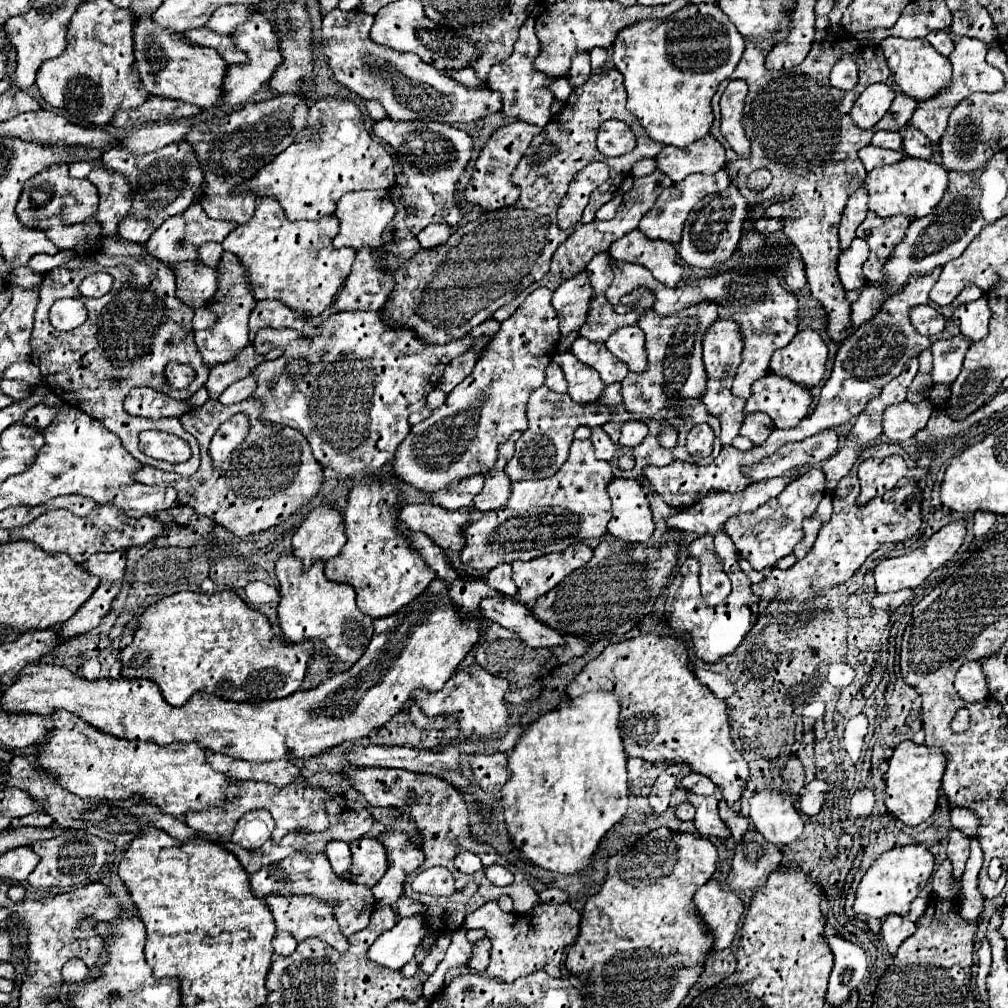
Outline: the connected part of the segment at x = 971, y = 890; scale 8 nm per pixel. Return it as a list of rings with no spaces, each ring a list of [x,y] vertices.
[[[971,838],[971,856],[967,860],[967,866],[961,878],[963,890],[961,890],[961,906],[959,906],[959,912],[967,922],[975,922],[983,910],[983,898],[979,896],[979,890],[977,890],[977,874],[981,870],[981,864],[983,864],[983,854],[981,854],[979,840]]]

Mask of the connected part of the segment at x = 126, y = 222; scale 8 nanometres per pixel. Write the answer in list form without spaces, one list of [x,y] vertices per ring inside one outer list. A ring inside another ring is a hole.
[[[173,142],[149,154],[133,154],[125,146],[115,146],[101,156],[105,168],[121,172],[129,178],[133,188],[133,210],[119,222],[119,236],[125,240],[145,244],[147,238],[171,216],[183,212],[193,200],[203,182],[203,172],[193,154],[193,148],[187,142]],[[163,174],[163,176],[161,176]],[[137,178],[157,178],[159,182],[143,182]],[[161,178],[173,178],[173,190],[163,190]],[[157,184],[157,188],[155,188]]]

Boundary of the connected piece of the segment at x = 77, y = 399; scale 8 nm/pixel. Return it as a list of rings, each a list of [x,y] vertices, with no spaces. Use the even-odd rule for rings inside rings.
[[[103,252],[75,256],[71,258],[71,262],[67,262],[67,266],[59,266],[43,276],[43,282],[39,286],[39,306],[35,310],[35,328],[31,336],[31,362],[39,366],[41,378],[47,378],[49,388],[55,390],[65,404],[77,406],[91,418],[99,420],[107,430],[115,432],[121,438],[123,448],[127,448],[127,452],[133,454],[141,464],[165,472],[193,476],[195,470],[199,468],[199,446],[197,440],[183,430],[179,418],[147,419],[131,416],[123,410],[123,400],[131,388],[151,386],[175,400],[189,400],[191,394],[205,384],[209,368],[203,366],[203,358],[199,356],[193,344],[191,318],[193,318],[191,306],[179,302],[179,298],[175,296],[175,274],[161,260],[153,256],[143,256],[143,258],[107,256]],[[95,270],[109,272],[115,278],[111,292],[107,292],[103,298],[97,300],[81,298],[77,290],[77,282]],[[59,298],[83,300],[89,314],[85,324],[81,324],[73,332],[53,330],[47,314],[51,304]],[[171,360],[193,366],[195,378],[191,386],[187,386],[187,390],[175,390],[167,386],[165,366]],[[143,430],[161,430],[183,438],[191,446],[193,452],[191,458],[183,464],[173,464],[145,456],[137,448],[137,440],[139,440],[137,436]]]

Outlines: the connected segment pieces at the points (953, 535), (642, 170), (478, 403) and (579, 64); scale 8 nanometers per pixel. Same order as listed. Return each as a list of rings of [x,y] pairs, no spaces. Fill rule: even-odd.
[[[955,520],[947,526],[943,526],[939,532],[935,532],[923,548],[917,548],[909,554],[897,556],[897,558],[887,558],[881,560],[875,566],[875,588],[879,594],[887,594],[887,592],[895,592],[895,590],[903,590],[903,588],[917,588],[933,570],[937,570],[939,566],[943,566],[963,544],[965,538],[965,520]]]
[[[645,158],[645,160],[639,160],[639,162],[633,166],[631,176],[633,176],[633,178],[643,178],[643,176],[647,176],[647,174],[651,174],[651,172],[655,172],[655,160]]]
[[[537,288],[507,320],[501,322],[499,332],[491,338],[487,350],[479,356],[473,374],[469,374],[461,384],[457,384],[455,390],[443,402],[443,406],[433,410],[429,418],[411,426],[411,432],[399,444],[397,454],[393,458],[395,476],[427,494],[451,490],[455,482],[461,482],[463,478],[471,478],[475,474],[487,476],[495,468],[499,444],[507,442],[515,430],[527,430],[527,400],[531,392],[545,384],[545,366],[551,362],[559,338],[561,332],[555,308],[551,306],[551,290]]]
[[[589,52],[587,54],[575,54],[575,58],[571,60],[571,74],[569,74],[569,82],[571,86],[579,86],[583,84],[591,74],[591,64],[589,64]]]

